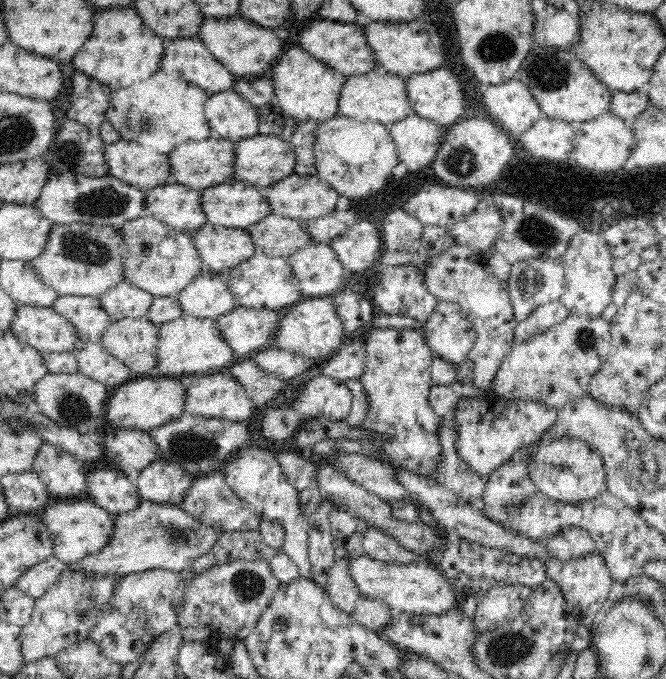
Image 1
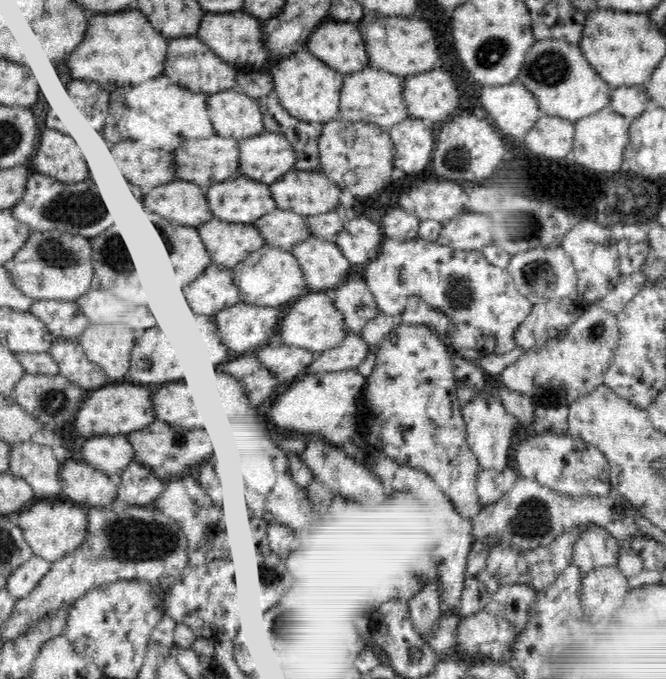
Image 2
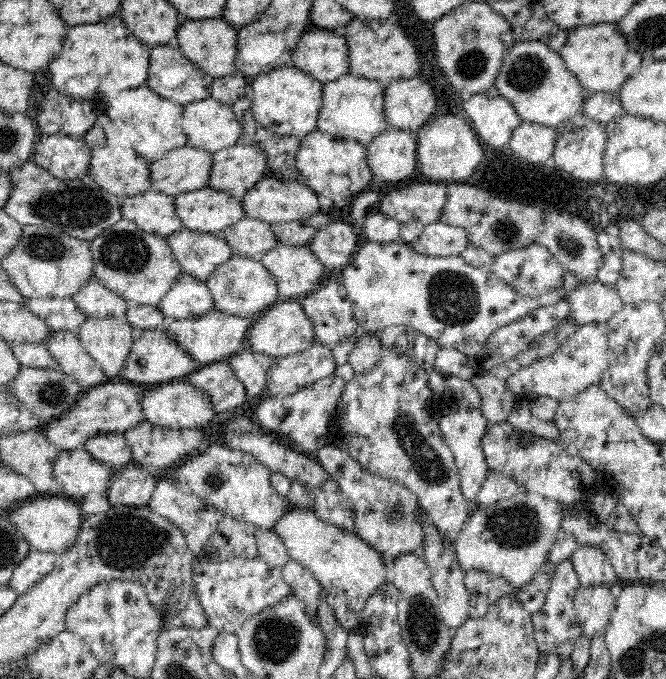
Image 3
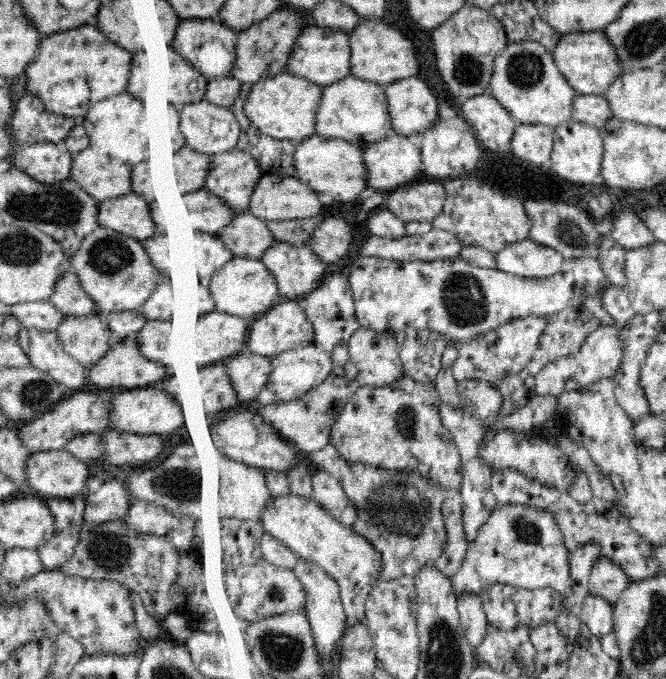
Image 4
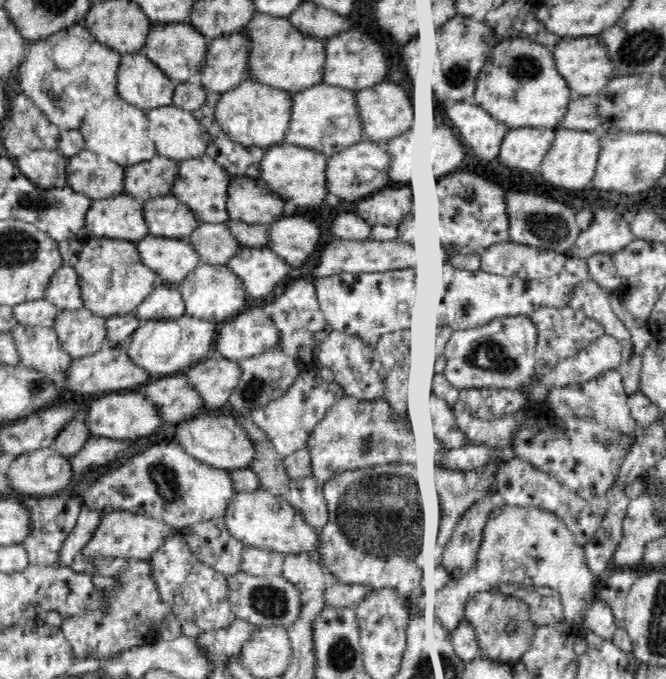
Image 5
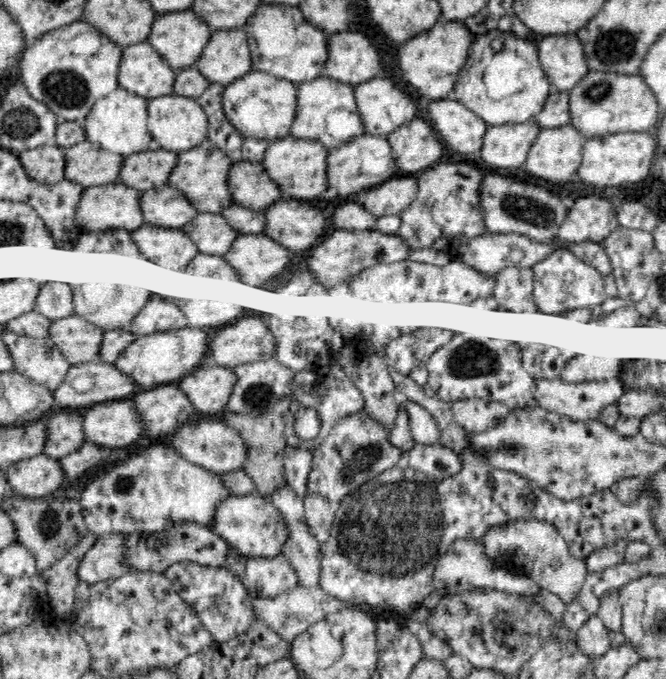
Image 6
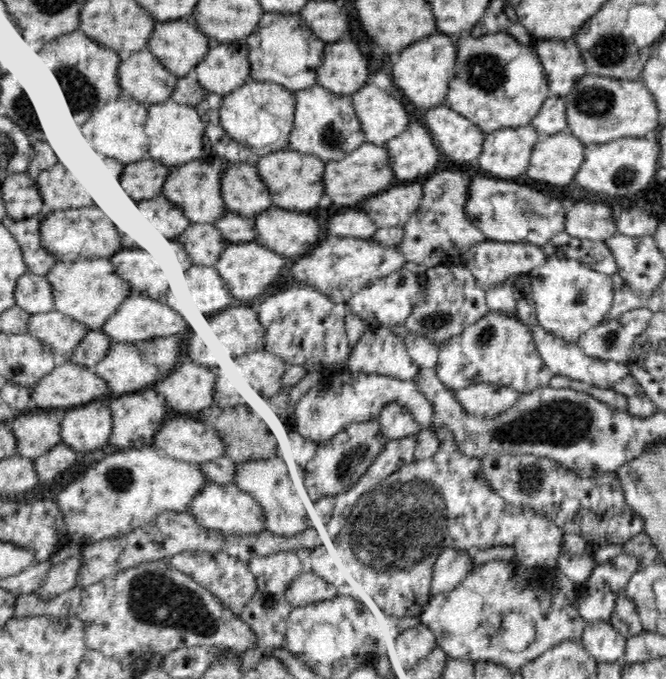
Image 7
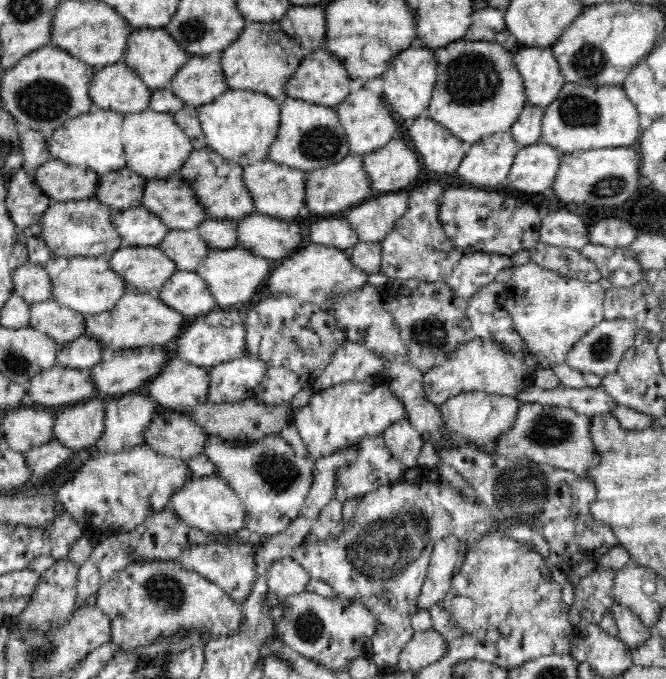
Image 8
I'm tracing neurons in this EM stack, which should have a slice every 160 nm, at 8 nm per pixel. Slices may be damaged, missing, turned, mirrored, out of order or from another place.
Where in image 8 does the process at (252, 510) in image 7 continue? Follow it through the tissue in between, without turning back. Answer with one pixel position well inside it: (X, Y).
(208, 504)

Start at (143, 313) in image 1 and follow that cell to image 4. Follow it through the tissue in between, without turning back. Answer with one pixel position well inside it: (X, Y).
(68, 296)

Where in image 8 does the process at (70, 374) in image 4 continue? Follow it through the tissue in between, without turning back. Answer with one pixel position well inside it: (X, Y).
(20, 354)

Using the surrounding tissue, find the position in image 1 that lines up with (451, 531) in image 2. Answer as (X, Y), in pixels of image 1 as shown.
(438, 536)

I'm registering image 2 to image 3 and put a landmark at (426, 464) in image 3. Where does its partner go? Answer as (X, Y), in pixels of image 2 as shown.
(445, 457)

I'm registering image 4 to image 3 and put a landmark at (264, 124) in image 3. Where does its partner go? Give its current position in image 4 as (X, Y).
(271, 123)

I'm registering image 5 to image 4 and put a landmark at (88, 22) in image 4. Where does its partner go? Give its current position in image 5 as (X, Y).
(89, 21)

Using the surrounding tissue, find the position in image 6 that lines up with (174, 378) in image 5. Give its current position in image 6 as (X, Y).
(182, 383)

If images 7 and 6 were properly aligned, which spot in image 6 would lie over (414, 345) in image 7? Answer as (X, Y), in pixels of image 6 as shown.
(402, 360)

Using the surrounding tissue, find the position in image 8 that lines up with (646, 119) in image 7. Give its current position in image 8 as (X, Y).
(635, 126)

